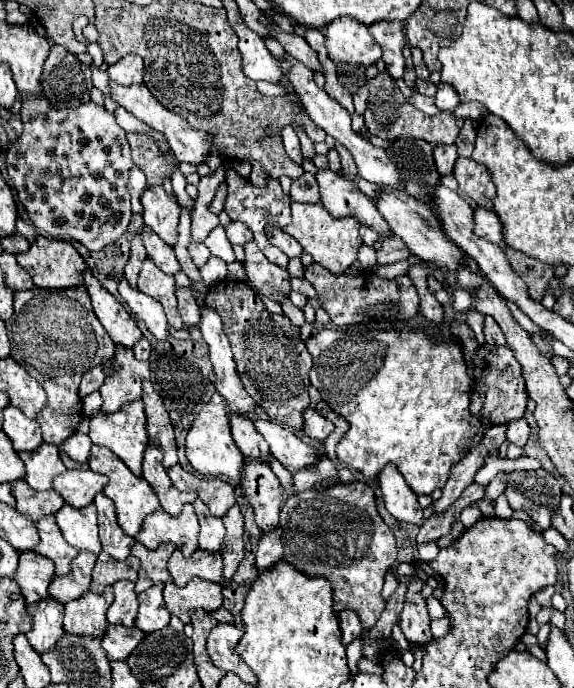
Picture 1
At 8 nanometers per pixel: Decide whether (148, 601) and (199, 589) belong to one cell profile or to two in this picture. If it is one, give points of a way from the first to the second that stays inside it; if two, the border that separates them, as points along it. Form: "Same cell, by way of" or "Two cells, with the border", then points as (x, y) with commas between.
Two cells, with the border (164, 585), (163, 598), (167, 610), (172, 615)

